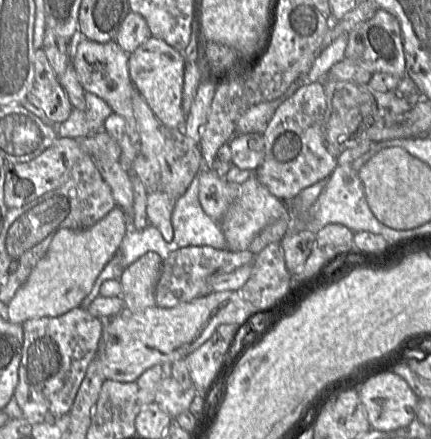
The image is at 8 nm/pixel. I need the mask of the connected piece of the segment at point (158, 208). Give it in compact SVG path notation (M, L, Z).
M153 192L147 196L146 214L150 225L156 227L166 241L173 238L171 215L177 197L165 192Z

